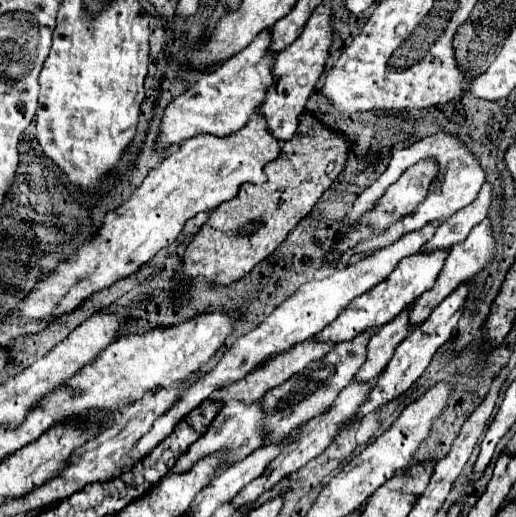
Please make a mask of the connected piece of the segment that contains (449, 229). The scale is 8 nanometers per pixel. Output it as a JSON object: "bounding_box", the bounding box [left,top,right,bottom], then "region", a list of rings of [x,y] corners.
{"bounding_box":[421,184,491,254],"region":[[[485,184],[479,196],[469,206],[455,212],[447,222],[443,222],[437,228],[435,236],[421,248],[421,252],[429,254],[433,250],[447,250],[453,244],[463,242],[469,236],[469,232],[473,230],[473,226],[477,226],[487,216],[489,206],[491,206],[491,186]]]}

